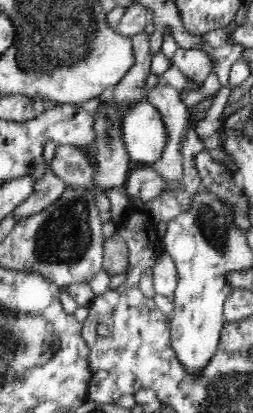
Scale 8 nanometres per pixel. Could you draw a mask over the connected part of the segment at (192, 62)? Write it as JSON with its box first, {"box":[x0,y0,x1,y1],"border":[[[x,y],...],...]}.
{"box":[173,47,213,85],"border":[[[177,47],[173,65],[178,68],[187,79],[202,85],[207,75],[213,71],[213,61],[207,57],[203,49],[180,49]]]}

